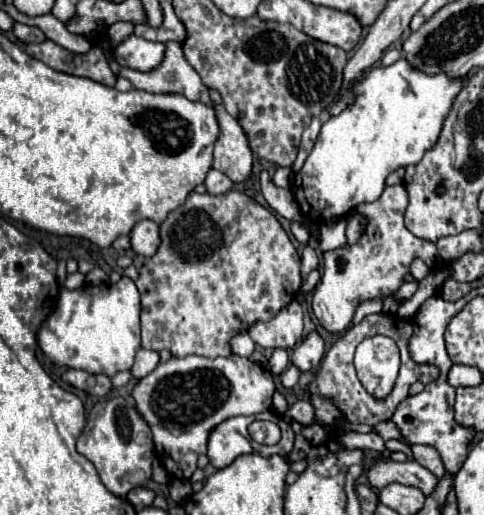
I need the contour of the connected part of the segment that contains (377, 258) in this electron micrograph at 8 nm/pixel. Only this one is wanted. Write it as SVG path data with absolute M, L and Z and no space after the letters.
M402 184L386 186L386 190L376 202L358 206L358 212L370 218L362 238L348 248L336 248L336 250L324 252L322 280L312 294L314 298L312 308L314 308L318 322L328 332L346 332L352 326L352 318L354 318L358 304L366 300L368 296L394 294L402 286L404 276L408 274L410 262L414 258L422 258L430 268L440 266L436 246L432 242L416 238L414 234L406 230L404 226L406 206L408 206L406 188Z

